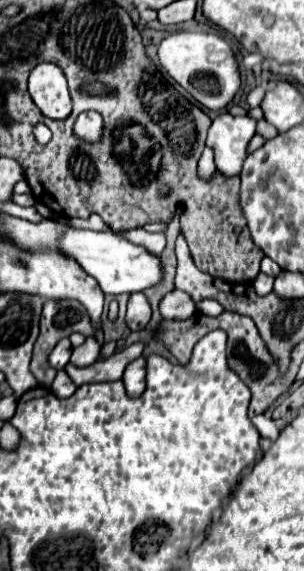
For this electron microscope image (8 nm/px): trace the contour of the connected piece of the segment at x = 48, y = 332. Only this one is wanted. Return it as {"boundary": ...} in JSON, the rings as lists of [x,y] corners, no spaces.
{"boundary":[[[48,299],[46,305],[44,305],[44,311],[42,311],[42,319],[40,319],[40,337],[38,337],[36,345],[34,345],[34,355],[32,355],[32,363],[30,363],[30,369],[32,369],[34,377],[36,377],[42,385],[50,387],[52,381],[54,381],[54,375],[56,375],[56,369],[50,367],[50,363],[48,363],[50,351],[56,347],[56,343],[58,343],[60,339],[68,337],[72,331],[78,331],[78,333],[82,333],[82,335],[86,335],[86,337],[92,335],[94,339],[98,339],[98,341],[102,343],[102,329],[98,331],[98,329],[92,325],[90,315],[88,315],[88,311],[84,311],[82,305],[78,305],[78,303],[72,301],[72,299],[60,299],[60,301]]]}

